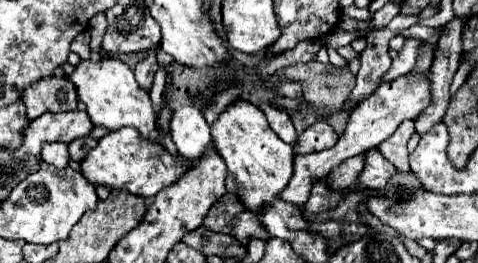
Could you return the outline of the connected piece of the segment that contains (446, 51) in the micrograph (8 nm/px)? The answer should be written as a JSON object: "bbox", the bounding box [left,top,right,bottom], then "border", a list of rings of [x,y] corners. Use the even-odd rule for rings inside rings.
{"bbox":[416,17,462,135],"border":[[[456,17],[446,23],[446,31],[442,33],[436,53],[434,53],[434,61],[430,67],[432,73],[432,99],[430,105],[424,109],[424,113],[416,119],[416,131],[422,135],[426,133],[432,125],[440,123],[448,103],[450,103],[450,93],[448,87],[452,83],[452,77],[458,69],[458,57],[460,57],[460,41],[462,41],[462,27],[460,21],[456,21]]]}

